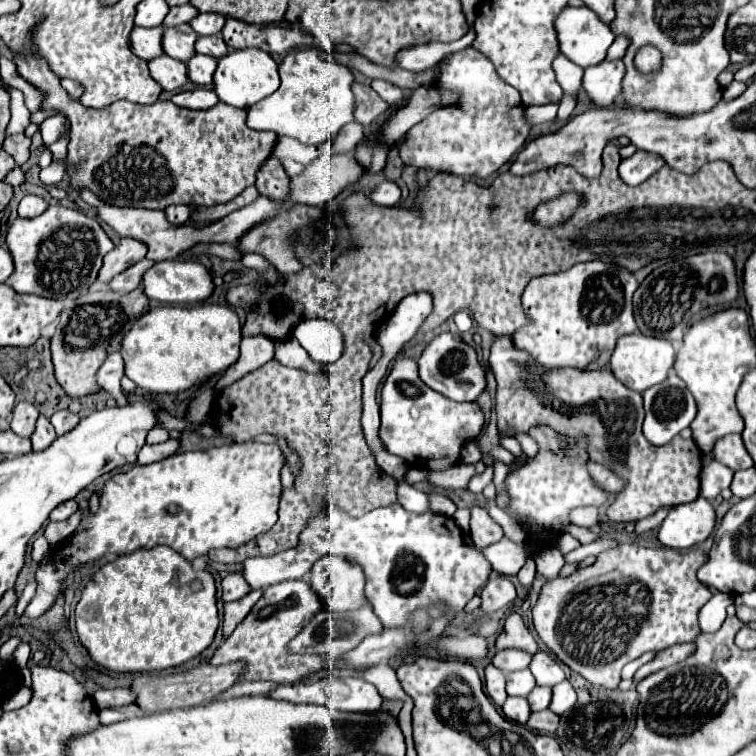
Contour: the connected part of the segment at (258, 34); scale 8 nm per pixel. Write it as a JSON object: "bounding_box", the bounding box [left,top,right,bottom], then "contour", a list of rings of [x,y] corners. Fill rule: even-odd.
{"bounding_box":[221,19,313,53],"contour":[[[227,19],[221,29],[223,41],[233,49],[245,49],[245,47],[257,47],[267,53],[287,53],[289,49],[295,49],[299,45],[311,47],[313,35],[309,35],[303,25],[299,29],[279,23],[269,25],[249,25],[245,21]]]}

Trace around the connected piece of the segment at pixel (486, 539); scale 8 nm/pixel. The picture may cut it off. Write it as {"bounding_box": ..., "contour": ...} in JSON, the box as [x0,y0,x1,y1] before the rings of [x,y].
{"bounding_box":[471,507,503,549],"contour":[[[471,507],[471,537],[477,549],[485,549],[503,539],[503,529],[489,517],[487,509]]]}

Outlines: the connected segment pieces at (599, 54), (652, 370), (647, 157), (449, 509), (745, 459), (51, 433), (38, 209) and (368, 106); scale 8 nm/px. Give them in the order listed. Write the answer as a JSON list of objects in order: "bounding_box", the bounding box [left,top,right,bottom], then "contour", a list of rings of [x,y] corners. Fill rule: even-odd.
[{"bounding_box":[557,7,615,69],"contour":[[[565,7],[557,21],[559,51],[581,69],[599,65],[615,41],[613,31],[589,7]]]},{"bounding_box":[611,331,675,393],"contour":[[[637,331],[631,335],[619,337],[617,347],[611,355],[611,371],[623,385],[627,385],[629,389],[633,389],[637,393],[643,393],[645,389],[667,379],[667,373],[673,367],[673,361],[675,361],[675,351],[669,341],[657,339],[657,337],[647,337]]]},{"bounding_box":[619,151,665,185],"contour":[[[635,151],[631,157],[621,161],[619,175],[627,185],[641,185],[653,173],[657,173],[657,169],[661,169],[663,165],[665,163],[661,161],[661,157],[657,157],[657,153]]]},{"bounding_box":[429,493,457,517],"contour":[[[429,493],[429,507],[431,507],[431,511],[449,517],[452,517],[457,510],[452,500],[445,497],[445,495],[439,495],[439,493]]]},{"bounding_box":[711,435,753,471],"contour":[[[725,435],[723,439],[719,439],[715,443],[715,447],[711,449],[711,453],[713,453],[715,461],[727,465],[733,471],[753,467],[753,459],[747,453],[741,435]]]},{"bounding_box":[31,415,57,451],"contour":[[[39,415],[37,419],[37,427],[31,435],[31,443],[33,443],[33,451],[41,451],[41,449],[47,449],[53,441],[57,439],[55,435],[55,429],[53,425],[49,423],[49,419],[45,415]]]},{"bounding_box":[17,195,47,219],"contour":[[[25,195],[17,205],[19,217],[27,217],[27,219],[41,215],[45,209],[47,209],[47,203],[37,195]]]},{"bounding_box":[353,83,389,127],"contour":[[[353,83],[353,93],[357,101],[355,109],[355,121],[369,127],[379,115],[383,115],[389,109],[389,103],[385,103],[371,87],[365,87],[361,83]]]}]

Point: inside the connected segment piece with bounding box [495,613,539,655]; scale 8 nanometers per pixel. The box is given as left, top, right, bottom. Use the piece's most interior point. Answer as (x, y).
(515, 634)

